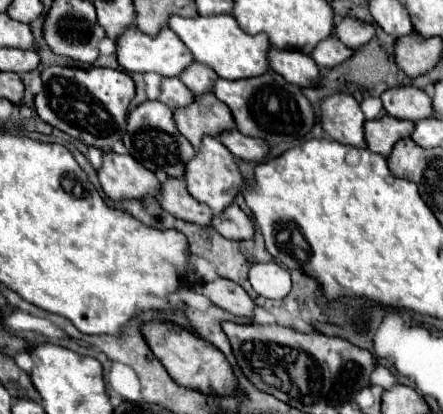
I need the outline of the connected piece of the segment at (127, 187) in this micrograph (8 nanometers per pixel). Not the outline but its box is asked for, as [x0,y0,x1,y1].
[96,151,160,199]

